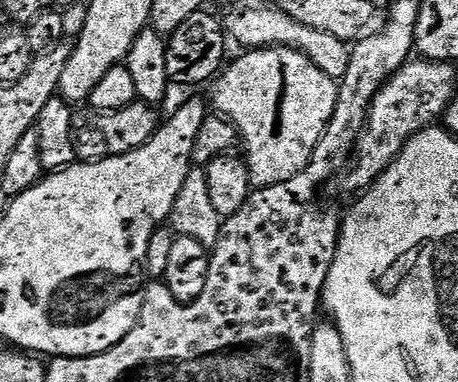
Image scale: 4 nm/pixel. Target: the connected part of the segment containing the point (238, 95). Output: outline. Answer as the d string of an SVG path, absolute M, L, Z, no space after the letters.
M262 47L241 54L245 55L239 56L233 64L230 62L212 80L213 103L217 106L214 108L216 114L228 117L237 127L243 144L243 158L249 165L254 188L270 187L295 177L312 159L319 137L327 129L337 104L338 80L327 77L315 61L290 47Z

